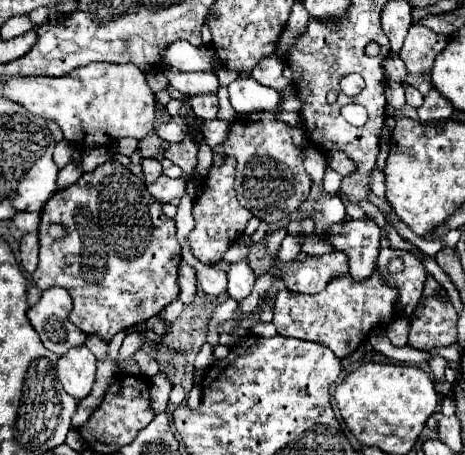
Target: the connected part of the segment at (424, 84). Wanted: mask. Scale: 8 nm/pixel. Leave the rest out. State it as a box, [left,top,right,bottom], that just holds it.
[399,24,449,96]

